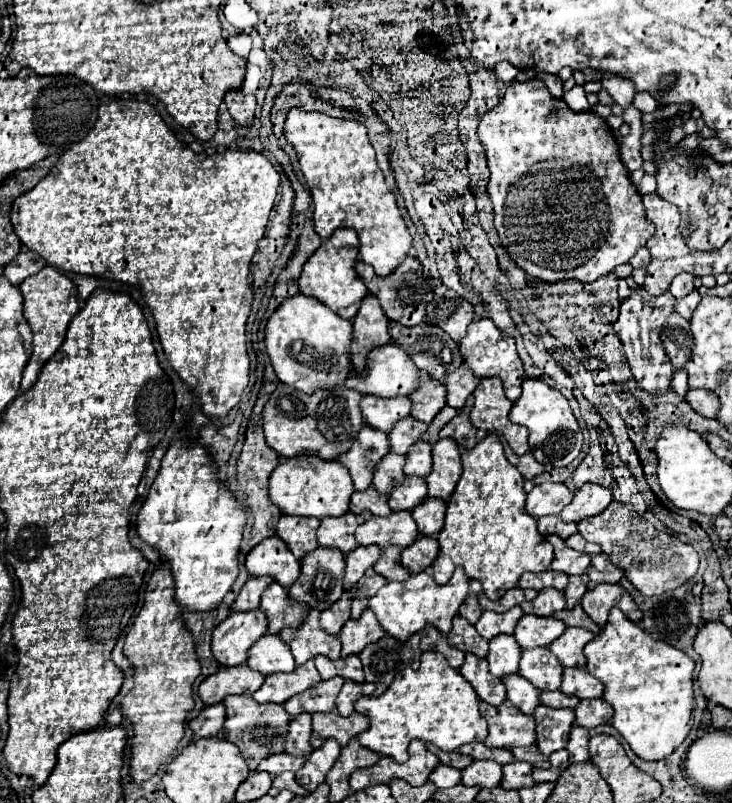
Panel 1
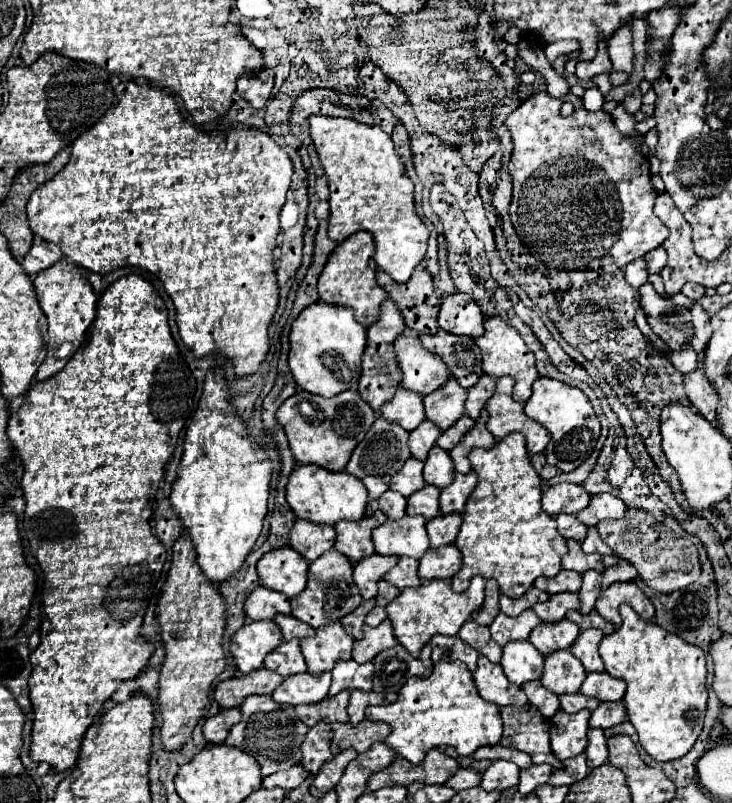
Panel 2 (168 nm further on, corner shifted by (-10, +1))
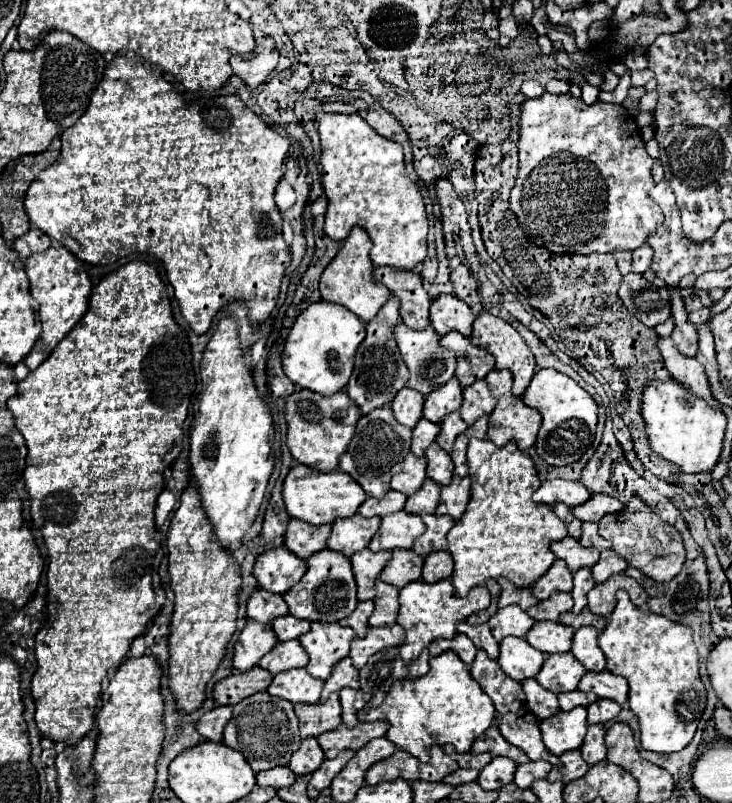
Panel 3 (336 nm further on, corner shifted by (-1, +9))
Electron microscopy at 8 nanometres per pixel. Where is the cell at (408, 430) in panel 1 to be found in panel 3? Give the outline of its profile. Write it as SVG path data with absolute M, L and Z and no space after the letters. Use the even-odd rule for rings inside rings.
M421 419L417 427L413 429L413 441L411 441L411 453L417 457L425 457L425 451L431 443L435 443L435 437L439 435L439 423L431 423L427 419Z

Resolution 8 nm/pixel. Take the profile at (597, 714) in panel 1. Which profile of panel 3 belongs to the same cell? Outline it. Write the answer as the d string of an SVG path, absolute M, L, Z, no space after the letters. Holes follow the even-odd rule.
M599 699L597 703L589 705L587 707L587 723L593 725L593 723L605 723L605 721L611 721L617 713L621 711L621 705L615 703L615 701L609 701L609 699Z

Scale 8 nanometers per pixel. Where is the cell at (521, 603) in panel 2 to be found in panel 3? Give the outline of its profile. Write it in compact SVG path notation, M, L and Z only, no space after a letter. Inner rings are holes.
M503 577L503 581L499 581L503 593L499 597L499 607L507 607L507 605L519 605L523 611L529 609L531 605L537 605L537 599L533 597L529 587L515 587L511 581L507 581Z

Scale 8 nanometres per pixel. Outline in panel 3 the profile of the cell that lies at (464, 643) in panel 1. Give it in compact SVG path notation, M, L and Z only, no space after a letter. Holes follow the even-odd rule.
M461 621L461 623L457 623L457 631L467 635L475 643L477 649L487 651L487 655L491 659L499 657L499 643L491 637L491 629L489 629L487 623L483 623L483 625L469 625L469 623Z

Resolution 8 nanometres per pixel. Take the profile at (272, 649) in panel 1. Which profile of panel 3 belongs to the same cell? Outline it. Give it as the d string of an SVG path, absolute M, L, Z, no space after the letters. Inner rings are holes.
M291 639L291 641L285 641L285 643L277 643L275 649L259 661L259 667L277 675L281 671L307 667L307 661L309 661L309 657L307 657L305 649L299 645L297 639Z

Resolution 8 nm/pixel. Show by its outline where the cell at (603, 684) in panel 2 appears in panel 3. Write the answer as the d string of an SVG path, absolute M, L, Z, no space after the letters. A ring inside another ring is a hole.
M609 671L585 673L579 683L579 691L583 691L583 693L591 691L599 699L611 699L611 701L617 701L619 705L625 705L627 697L629 697L627 679L619 677L619 675L611 675Z

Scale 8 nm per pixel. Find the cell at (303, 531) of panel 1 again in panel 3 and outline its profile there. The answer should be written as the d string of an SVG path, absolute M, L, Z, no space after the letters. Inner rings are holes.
M293 519L287 527L285 547L299 559L307 559L313 553L323 551L327 547L329 533L331 525L307 525L299 519Z

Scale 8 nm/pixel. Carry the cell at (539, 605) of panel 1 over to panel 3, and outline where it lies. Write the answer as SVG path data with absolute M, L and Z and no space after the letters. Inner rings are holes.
M553 593L547 601L537 603L535 607L527 609L527 613L537 621L557 621L561 613L571 611L573 599L569 593Z

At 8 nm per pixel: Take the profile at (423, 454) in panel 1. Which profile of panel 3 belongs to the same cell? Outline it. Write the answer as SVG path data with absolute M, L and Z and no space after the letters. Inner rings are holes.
M433 443L427 449L427 461L429 461L427 477L439 485L449 485L453 477L453 469L455 469L449 453L445 453L437 443Z

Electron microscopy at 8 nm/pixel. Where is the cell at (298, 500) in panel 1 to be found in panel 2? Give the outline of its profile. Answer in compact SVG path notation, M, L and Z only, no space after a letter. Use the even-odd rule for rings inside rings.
M298 465L288 477L286 501L296 513L296 517L314 523L334 525L340 519L354 521L364 517L368 493L364 489L364 483L346 471L328 471L320 465Z

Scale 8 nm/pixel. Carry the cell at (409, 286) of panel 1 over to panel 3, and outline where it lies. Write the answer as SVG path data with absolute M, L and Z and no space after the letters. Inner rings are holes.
M377 267L373 277L383 283L401 301L401 319L411 329L429 327L429 295L423 289L423 279L415 271L395 267Z

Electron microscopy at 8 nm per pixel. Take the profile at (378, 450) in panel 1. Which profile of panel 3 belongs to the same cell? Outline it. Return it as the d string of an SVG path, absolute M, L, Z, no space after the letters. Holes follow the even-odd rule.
M381 407L371 411L369 415L363 415L357 423L357 433L347 449L347 453L341 457L339 469L349 473L369 497L383 497L391 487L389 481L395 473L401 471L401 463L409 455L411 445L411 429L403 427L395 421L391 407Z

